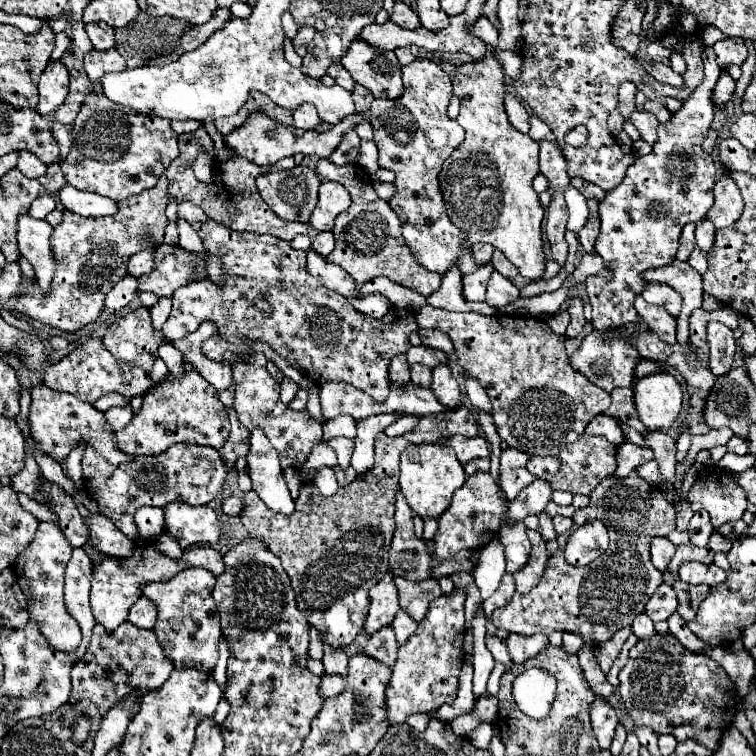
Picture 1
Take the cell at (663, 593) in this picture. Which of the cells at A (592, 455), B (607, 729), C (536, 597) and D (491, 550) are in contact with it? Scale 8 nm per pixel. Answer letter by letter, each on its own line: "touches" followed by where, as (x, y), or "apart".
A: apart
B: apart
C: touches (650, 595)
D: apart

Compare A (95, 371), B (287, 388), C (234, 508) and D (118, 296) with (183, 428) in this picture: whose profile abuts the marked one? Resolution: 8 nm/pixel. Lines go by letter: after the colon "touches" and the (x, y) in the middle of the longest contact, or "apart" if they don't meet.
A: touches (146, 391)
B: apart
C: apart
D: apart

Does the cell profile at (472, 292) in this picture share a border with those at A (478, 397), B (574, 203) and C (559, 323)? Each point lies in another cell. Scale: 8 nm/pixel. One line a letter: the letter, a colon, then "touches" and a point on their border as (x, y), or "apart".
A: apart
B: apart
C: apart

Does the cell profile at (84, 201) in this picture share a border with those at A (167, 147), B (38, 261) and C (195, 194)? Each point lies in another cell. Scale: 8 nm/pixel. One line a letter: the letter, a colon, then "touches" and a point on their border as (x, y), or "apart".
A: touches (91, 191)
B: apart
C: apart

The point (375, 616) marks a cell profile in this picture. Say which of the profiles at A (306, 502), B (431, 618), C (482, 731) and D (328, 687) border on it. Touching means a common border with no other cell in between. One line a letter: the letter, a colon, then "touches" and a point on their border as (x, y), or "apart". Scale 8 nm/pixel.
A: touches (369, 598)
B: apart
C: apart
D: apart

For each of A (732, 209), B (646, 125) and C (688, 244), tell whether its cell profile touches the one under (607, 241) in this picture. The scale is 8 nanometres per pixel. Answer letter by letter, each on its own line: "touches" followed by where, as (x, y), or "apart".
A: touches (713, 195)
B: touches (657, 134)
C: touches (680, 235)

